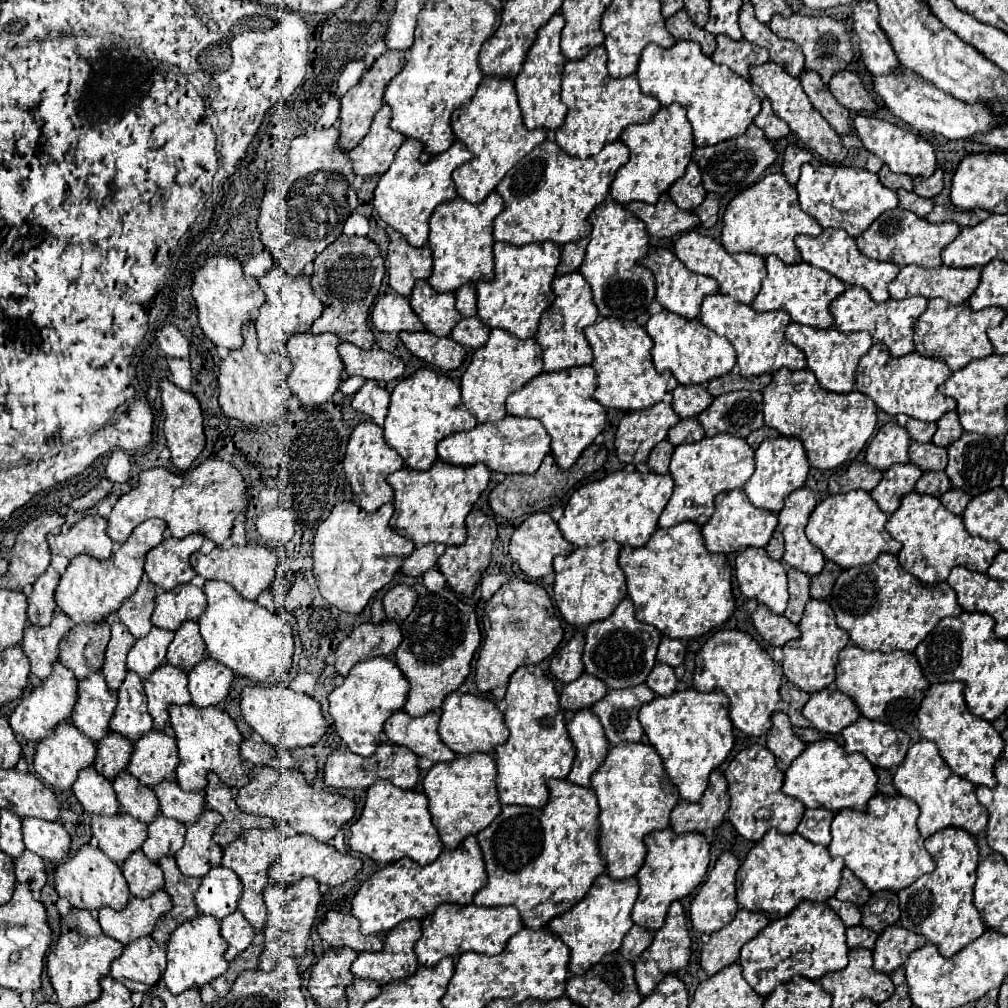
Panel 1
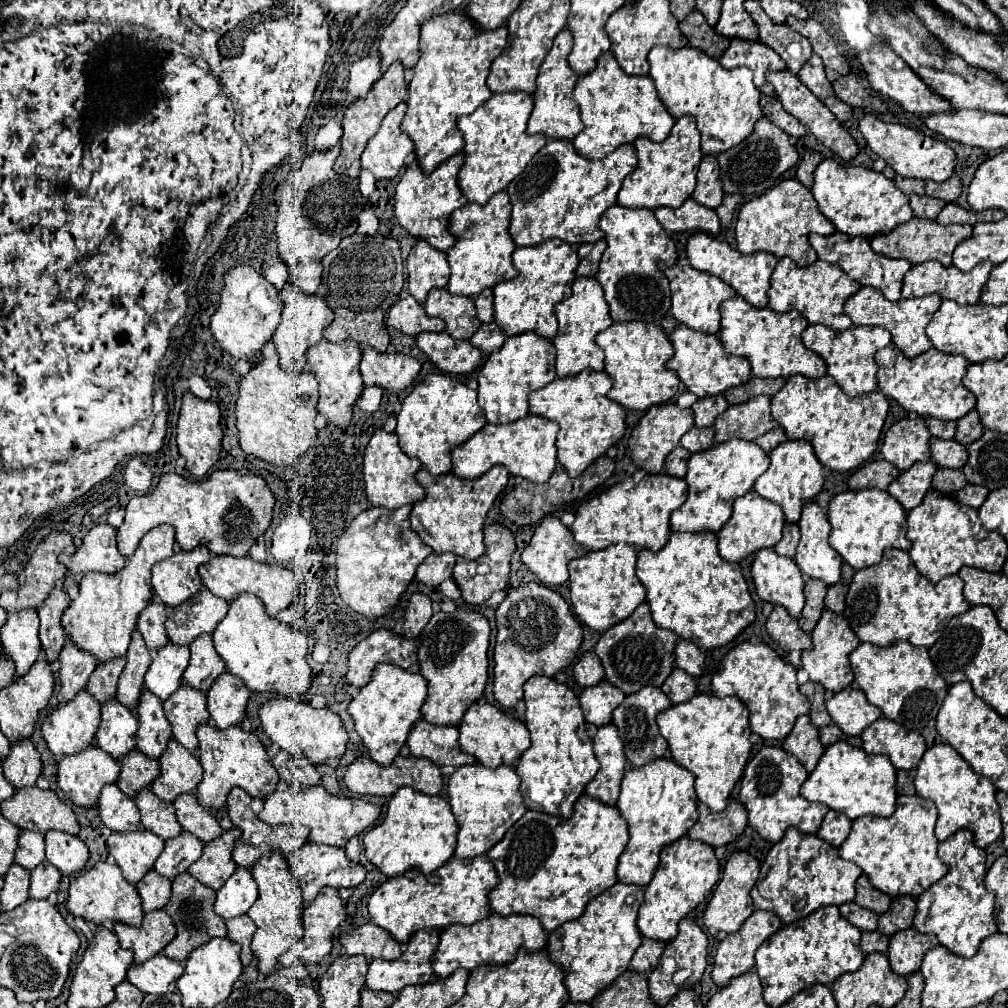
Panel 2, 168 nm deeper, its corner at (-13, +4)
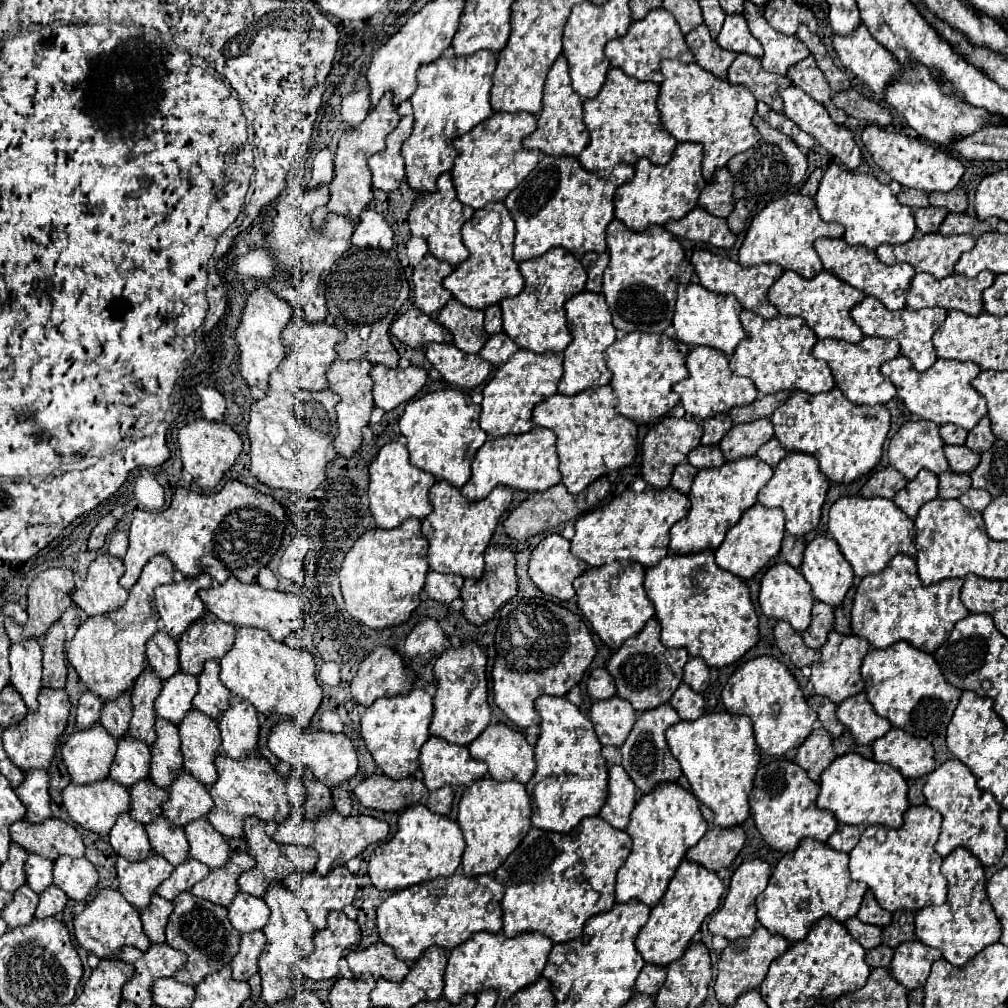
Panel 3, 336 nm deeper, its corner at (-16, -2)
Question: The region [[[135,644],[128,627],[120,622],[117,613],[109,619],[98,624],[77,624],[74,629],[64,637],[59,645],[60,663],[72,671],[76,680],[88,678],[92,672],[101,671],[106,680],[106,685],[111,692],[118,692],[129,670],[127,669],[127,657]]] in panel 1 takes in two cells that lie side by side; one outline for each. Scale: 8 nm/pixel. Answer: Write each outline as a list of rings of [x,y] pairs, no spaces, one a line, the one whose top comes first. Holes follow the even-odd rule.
[[[117,613],[108,619],[111,636],[106,647],[103,668],[101,669],[106,685],[111,692],[118,692],[129,670],[127,669],[127,657],[135,644],[128,627],[120,622]]]
[[[108,619],[98,624],[77,624],[59,645],[60,663],[72,671],[76,680],[101,671],[111,631]]]

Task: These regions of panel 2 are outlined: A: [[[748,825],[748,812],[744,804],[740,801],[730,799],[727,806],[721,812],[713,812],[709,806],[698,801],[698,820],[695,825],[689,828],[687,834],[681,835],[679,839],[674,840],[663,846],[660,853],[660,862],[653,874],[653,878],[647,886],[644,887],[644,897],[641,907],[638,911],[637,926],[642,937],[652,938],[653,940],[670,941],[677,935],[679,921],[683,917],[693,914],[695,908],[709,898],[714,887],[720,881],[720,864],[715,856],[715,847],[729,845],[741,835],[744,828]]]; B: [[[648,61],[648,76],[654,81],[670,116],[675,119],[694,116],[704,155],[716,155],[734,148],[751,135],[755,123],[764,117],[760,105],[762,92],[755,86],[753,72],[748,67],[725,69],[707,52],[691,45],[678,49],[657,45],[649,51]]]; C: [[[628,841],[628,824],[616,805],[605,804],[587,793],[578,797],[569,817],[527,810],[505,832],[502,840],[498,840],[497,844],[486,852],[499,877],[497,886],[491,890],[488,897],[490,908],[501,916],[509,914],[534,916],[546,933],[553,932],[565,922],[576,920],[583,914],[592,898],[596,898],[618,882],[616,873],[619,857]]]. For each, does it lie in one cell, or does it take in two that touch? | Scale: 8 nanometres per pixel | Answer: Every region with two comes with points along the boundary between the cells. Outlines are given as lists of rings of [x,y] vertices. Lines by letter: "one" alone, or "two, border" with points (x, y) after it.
A: two, border (687, 833), (692, 839), (704, 841), (714, 847)
B: one
C: one

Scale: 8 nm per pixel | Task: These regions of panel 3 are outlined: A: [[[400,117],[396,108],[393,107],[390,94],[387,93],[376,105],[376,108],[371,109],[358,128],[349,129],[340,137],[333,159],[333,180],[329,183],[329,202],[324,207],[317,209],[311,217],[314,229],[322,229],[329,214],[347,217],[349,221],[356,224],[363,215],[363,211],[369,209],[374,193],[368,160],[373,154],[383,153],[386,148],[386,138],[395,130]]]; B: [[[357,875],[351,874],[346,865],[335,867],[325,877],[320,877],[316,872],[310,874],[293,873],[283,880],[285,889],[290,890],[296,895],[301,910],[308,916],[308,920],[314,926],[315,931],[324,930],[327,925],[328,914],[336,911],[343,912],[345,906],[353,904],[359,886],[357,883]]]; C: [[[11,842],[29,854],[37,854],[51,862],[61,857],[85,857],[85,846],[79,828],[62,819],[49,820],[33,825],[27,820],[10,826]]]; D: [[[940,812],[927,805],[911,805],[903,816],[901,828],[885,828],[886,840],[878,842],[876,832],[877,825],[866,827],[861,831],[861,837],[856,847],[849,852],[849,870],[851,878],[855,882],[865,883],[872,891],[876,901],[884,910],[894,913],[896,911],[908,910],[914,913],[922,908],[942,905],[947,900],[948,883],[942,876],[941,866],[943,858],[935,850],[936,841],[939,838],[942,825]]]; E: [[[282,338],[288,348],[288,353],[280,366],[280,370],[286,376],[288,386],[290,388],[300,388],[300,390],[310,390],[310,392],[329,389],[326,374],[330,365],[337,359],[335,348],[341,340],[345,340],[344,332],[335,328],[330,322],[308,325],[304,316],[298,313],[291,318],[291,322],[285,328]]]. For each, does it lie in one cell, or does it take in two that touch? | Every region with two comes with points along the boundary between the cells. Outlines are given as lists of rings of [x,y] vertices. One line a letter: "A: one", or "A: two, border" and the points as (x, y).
A: one
B: one
C: one
D: one
E: one

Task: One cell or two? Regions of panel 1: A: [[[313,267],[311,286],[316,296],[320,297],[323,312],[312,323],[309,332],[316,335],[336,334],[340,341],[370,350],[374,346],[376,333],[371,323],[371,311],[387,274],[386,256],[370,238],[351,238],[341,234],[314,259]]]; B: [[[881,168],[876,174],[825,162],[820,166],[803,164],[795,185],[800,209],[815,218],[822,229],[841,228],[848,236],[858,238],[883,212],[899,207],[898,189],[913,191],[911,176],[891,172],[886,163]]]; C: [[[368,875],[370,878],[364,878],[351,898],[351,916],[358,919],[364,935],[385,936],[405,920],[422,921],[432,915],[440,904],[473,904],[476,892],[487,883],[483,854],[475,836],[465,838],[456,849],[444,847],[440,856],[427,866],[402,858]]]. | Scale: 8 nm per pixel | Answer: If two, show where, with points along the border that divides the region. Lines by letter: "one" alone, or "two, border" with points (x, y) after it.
A: one
B: two, border (877, 174), (879, 181), (883, 185), (896, 191)
C: one

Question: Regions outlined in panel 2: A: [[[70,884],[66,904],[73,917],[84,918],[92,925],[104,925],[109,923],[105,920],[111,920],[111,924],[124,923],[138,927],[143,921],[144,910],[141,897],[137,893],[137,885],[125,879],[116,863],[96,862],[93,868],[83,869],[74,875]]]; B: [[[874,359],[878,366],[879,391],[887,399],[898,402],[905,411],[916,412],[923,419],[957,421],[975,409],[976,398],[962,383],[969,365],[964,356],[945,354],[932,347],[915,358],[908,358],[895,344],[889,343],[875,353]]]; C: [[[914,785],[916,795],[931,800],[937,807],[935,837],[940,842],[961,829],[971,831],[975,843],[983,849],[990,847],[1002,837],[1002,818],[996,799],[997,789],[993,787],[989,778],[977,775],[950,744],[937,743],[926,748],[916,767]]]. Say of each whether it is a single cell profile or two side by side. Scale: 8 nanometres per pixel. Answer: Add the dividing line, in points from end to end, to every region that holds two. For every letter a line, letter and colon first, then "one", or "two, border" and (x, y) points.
A: one
B: one
C: one

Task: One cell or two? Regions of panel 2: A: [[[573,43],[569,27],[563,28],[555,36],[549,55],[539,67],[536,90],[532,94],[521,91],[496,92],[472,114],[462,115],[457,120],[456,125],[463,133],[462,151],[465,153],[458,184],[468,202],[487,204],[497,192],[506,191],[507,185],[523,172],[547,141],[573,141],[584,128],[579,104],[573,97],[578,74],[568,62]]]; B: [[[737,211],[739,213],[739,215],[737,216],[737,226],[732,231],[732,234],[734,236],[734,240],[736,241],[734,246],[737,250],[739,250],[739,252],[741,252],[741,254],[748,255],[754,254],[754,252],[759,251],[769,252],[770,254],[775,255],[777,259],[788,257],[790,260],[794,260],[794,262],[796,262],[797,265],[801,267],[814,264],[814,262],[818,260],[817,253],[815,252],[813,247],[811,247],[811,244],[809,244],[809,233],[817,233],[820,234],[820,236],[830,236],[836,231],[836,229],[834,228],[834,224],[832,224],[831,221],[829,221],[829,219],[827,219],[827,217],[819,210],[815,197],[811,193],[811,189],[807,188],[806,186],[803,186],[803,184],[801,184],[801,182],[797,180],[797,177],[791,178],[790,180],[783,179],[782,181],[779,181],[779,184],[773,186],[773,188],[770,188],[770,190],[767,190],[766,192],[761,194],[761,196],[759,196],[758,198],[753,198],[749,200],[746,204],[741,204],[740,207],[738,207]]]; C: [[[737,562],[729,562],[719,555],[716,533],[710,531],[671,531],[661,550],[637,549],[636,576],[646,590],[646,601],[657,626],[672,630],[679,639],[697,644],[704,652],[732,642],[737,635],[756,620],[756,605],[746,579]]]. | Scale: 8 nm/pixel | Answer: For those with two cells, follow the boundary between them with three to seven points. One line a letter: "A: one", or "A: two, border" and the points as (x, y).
A: two, border (532, 94), (533, 107), (526, 124), (526, 130), (531, 134), (543, 133), (549, 139)
B: one
C: one

